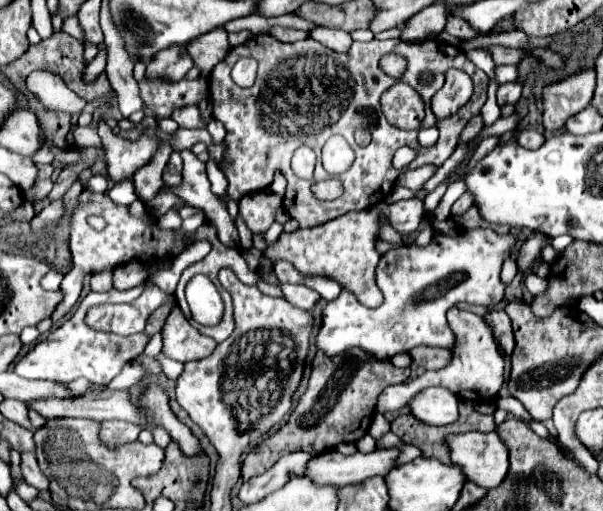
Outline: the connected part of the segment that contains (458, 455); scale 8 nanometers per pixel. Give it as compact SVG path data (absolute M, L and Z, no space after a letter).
M466 432L466 434L452 434L448 436L448 448L450 458L454 464L464 466L464 472L468 480L476 482L478 486L490 490L504 482L504 476L508 474L508 446L500 440L498 432Z

